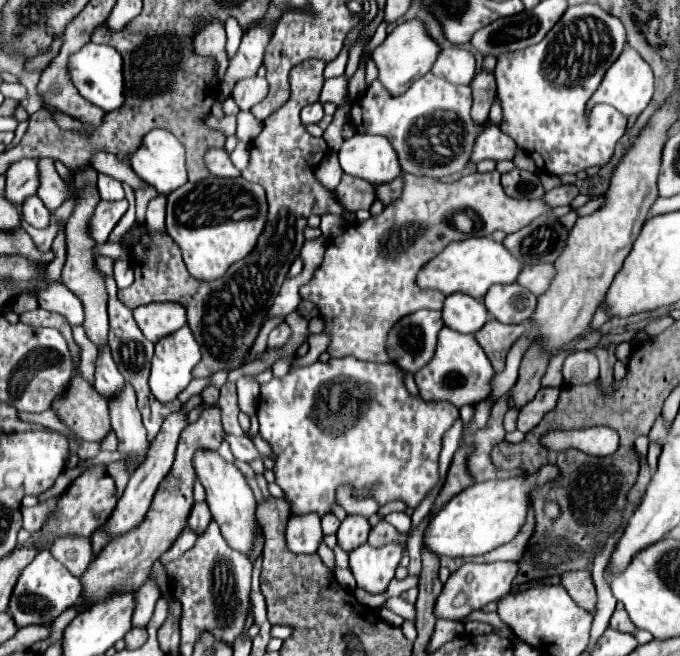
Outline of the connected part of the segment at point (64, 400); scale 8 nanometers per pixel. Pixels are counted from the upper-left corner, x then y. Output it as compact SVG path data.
M74 376L70 390L54 406L58 418L84 440L104 440L110 434L108 402L86 380Z

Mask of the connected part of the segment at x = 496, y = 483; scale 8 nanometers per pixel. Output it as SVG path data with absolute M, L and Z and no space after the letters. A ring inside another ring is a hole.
M544 466L534 476L520 476L508 480L488 480L468 486L464 492L456 494L438 514L432 518L424 532L424 548L436 556L450 558L470 558L486 554L506 542L510 542L526 520L530 490L538 484L554 480L558 468Z

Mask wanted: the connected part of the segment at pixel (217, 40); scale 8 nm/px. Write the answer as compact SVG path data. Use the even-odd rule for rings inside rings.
M210 22L200 28L200 32L194 38L194 50L202 56L214 56L216 58L216 72L218 78L222 80L228 58L226 58L226 32L220 22Z

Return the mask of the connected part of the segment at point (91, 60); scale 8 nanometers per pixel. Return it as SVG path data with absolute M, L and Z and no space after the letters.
M88 42L84 44L84 48L80 48L78 52L74 52L68 60L68 72L70 72L70 80L76 86L76 90L90 100L92 104L100 106L102 110L110 112L122 106L124 96L122 96L122 58L116 52L116 48L108 46L108 44L94 44Z

